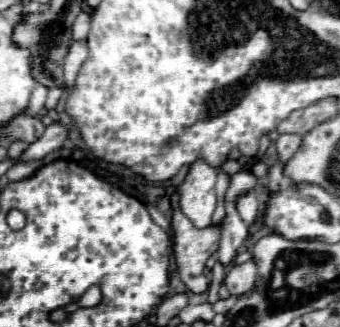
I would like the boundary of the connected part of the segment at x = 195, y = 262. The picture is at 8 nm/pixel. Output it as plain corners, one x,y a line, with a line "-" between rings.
179,195
171,197
173,203
173,255
177,263
177,271
181,281
187,285
191,293
203,293
209,287
207,275
203,275
207,259
217,251
219,247
219,235
221,227
205,227
197,229
193,223
179,211
177,207

